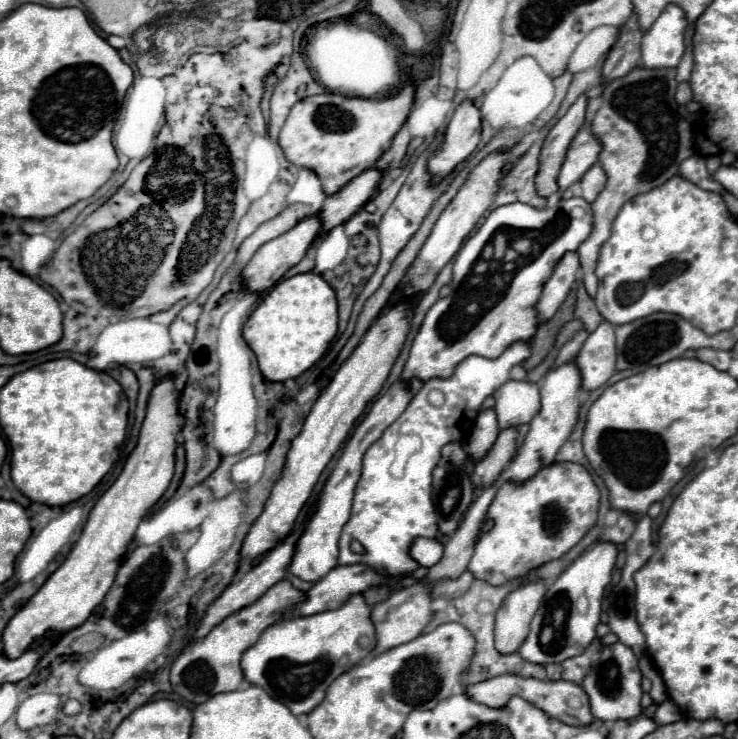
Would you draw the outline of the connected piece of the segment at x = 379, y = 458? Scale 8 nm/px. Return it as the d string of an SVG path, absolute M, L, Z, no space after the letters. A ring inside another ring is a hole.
M514 341L496 359L470 355L460 365L456 365L450 379L434 377L424 383L422 391L412 399L408 409L364 453L362 475L356 485L352 513L340 535L340 565L362 563L376 569L384 577L398 577L420 567L410 557L410 547L416 537L436 537L438 533L432 505L432 471L440 461L442 447L452 441L464 441L470 435L482 401L510 379L508 373L514 365L524 363L528 357L530 343ZM434 389L442 391L444 395L444 403L440 407L434 407L428 401L428 393ZM402 435L416 435L420 441L420 449L416 449L404 465L396 463L396 443ZM352 539L358 539L366 547L366 555L356 555L350 551Z

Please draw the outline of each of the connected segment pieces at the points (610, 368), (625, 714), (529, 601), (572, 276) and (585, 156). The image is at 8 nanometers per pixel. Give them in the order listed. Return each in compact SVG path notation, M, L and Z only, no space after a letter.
M602 321L584 341L582 349L574 359L580 377L582 389L594 391L602 387L616 371L616 339L614 339L614 325Z
M616 641L614 645L608 645L600 651L598 659L592 663L588 675L582 681L582 687L590 699L590 709L596 719L602 721L616 721L616 719L632 719L642 713L640 687L642 673L638 669L638 657L630 647Z
M532 581L508 593L496 613L496 649L500 653L514 653L528 635L528 625L544 599L546 583Z
M566 253L562 257L562 261L556 265L552 277L544 285L540 301L536 303L536 313L538 313L540 321L548 321L556 313L556 309L562 305L562 301L566 299L568 291L572 289L572 285L576 281L578 267L580 267L580 263L578 263L576 253Z
M580 129L568 147L566 159L564 159L558 179L556 179L558 197L562 197L562 193L572 183L580 181L580 177L598 161L598 153L600 153L600 141L596 141L596 137L592 137L590 129Z

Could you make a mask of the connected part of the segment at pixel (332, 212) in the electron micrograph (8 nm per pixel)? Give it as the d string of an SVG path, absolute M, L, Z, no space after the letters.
M378 167L366 169L360 177L354 177L348 185L344 185L344 189L330 195L320 209L322 231L330 231L334 225L348 221L372 197L382 181L382 175L384 171Z

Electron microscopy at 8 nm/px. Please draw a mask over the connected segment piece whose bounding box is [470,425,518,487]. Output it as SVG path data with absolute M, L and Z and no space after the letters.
M506 427L500 429L496 443L490 447L490 451L476 463L472 471L472 483L476 487L488 487L492 485L504 467L510 463L512 455L516 453L516 439L518 439L518 427Z

